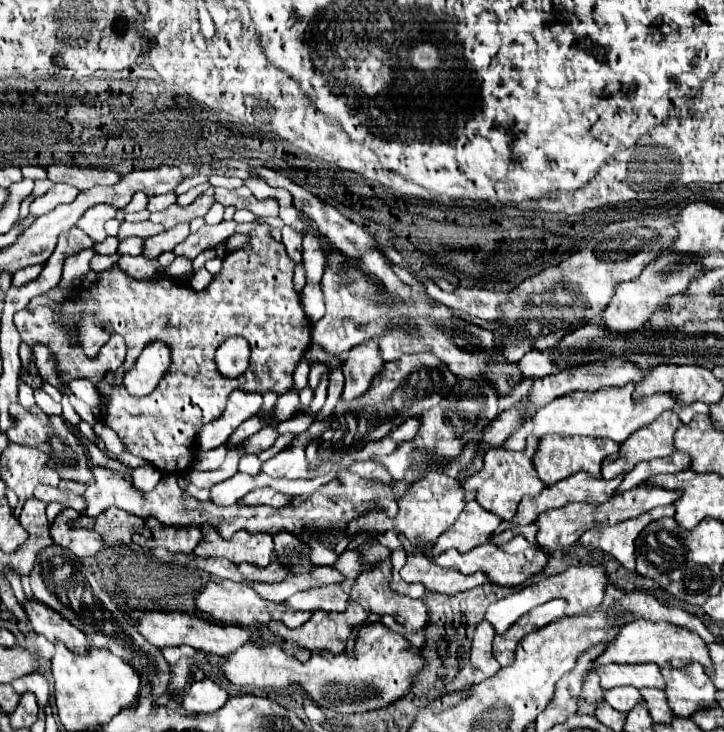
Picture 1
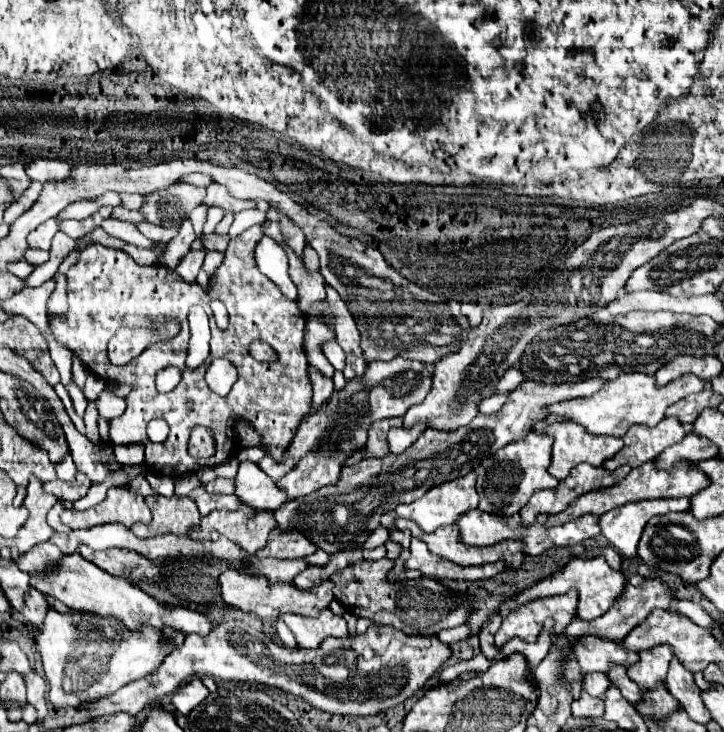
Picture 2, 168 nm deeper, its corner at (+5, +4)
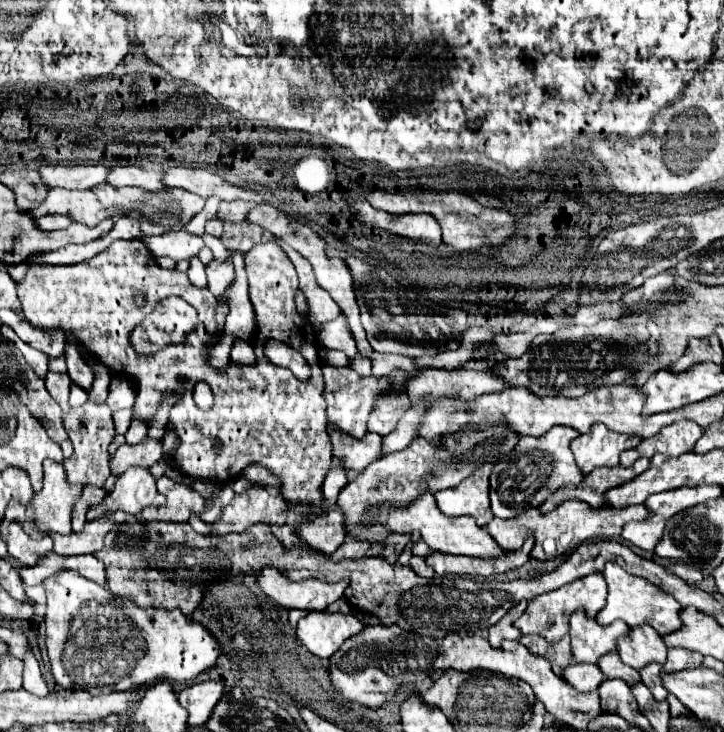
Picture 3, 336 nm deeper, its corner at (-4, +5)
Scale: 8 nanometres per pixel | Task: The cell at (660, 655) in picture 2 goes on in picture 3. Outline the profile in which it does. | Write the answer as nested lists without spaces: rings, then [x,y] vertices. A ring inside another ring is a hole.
[[[650,625],[630,627],[626,635],[618,637],[616,651],[620,659],[634,669],[640,669],[648,663],[666,661],[666,645],[660,633]]]

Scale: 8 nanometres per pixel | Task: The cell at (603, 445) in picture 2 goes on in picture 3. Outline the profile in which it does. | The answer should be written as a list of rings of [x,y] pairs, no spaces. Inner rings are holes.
[[[594,423],[590,433],[580,435],[572,441],[572,453],[576,457],[582,473],[590,473],[596,467],[618,465],[618,457],[622,451],[636,447],[642,441],[638,435],[614,433],[602,423]]]

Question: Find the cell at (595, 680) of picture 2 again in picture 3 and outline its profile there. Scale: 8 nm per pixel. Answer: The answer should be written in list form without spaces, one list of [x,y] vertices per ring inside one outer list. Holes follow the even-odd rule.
[[[572,663],[568,667],[562,669],[562,679],[566,679],[574,689],[588,693],[588,691],[596,691],[598,685],[602,683],[602,671],[598,669],[598,665],[578,665]]]

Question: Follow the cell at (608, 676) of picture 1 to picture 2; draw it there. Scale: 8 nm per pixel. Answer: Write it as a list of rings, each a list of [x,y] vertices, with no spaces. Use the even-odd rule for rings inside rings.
[[[581,638],[573,644],[575,658],[585,674],[609,672],[613,666],[635,666],[639,662],[637,654],[629,654],[621,642],[605,642],[601,638]]]

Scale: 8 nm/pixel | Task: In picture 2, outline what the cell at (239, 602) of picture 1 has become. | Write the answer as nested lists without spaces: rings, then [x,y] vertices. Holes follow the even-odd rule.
[[[225,570],[219,574],[219,594],[221,600],[241,612],[251,612],[259,618],[277,618],[281,612],[289,612],[289,614],[301,614],[301,616],[319,616],[321,610],[325,610],[329,606],[329,602],[333,600],[333,582],[327,580],[319,586],[315,586],[311,592],[301,592],[297,590],[293,584],[267,584],[265,578],[257,578],[239,570]]]

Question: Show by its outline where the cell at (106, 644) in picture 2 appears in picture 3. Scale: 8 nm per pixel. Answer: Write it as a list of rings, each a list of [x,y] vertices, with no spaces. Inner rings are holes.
[[[62,571],[50,575],[44,581],[46,587],[46,647],[52,665],[52,675],[58,685],[64,689],[84,689],[90,695],[112,693],[112,691],[130,691],[136,687],[146,687],[150,683],[168,679],[168,681],[190,681],[196,679],[200,673],[216,667],[222,657],[222,645],[218,639],[198,621],[184,615],[180,609],[140,609],[128,597],[120,597],[110,593],[108,589],[88,581],[86,577]],[[78,621],[78,625],[76,625]],[[84,621],[84,623],[82,623]],[[86,621],[100,621],[100,627]],[[136,621],[136,623],[134,623]]]

